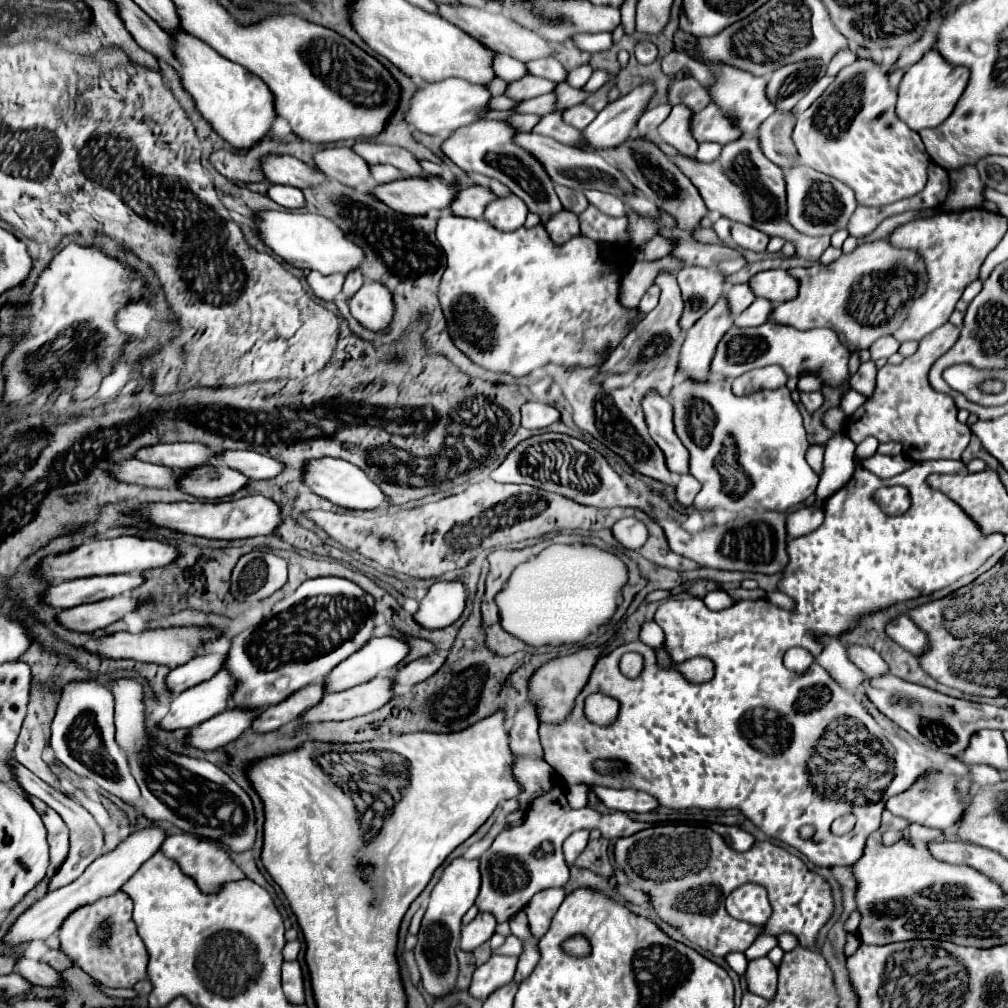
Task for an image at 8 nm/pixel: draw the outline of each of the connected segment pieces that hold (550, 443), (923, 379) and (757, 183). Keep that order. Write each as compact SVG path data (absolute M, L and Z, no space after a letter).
M543 433L531 439L521 441L507 459L491 473L497 483L527 483L533 487L543 487L545 491L559 493L567 499L573 499L581 505L591 507L641 507L649 511L649 505L637 495L629 493L625 481L617 471L607 463L607 459L591 449L581 439L561 435L561 433Z
M951 323L929 333L921 343L919 349L903 359L901 365L885 365L877 371L877 387L875 393L863 403L847 421L845 435L857 445L865 437L875 437L881 443L897 441L903 443L903 453L911 461L921 462L926 460L953 459L953 409L955 409L955 459L961 459L965 451L971 429L957 421L957 407L953 399L945 393L937 393L931 389L927 381L927 371L933 361L943 355L959 337L959 329Z
M741 137L735 143L725 145L719 159L715 159L713 163L703 163L681 155L669 159L673 159L673 163L677 163L677 167L681 167L685 175L689 175L689 179L693 179L693 185L701 193L709 211L717 211L731 221L755 227L769 237L783 237L787 241L793 241L797 245L797 255L807 261L819 261L821 253L829 247L829 237L807 237L789 227L783 169L765 159L755 137Z

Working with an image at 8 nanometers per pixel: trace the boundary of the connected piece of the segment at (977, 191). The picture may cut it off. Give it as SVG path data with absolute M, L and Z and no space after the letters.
M961 167L961 171L949 171L951 189L941 205L943 211L961 211L971 207L983 207L985 183L981 183L975 167Z

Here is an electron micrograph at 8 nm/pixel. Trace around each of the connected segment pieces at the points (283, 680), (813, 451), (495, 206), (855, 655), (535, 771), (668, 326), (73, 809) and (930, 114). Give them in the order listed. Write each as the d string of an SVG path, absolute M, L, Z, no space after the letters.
M317 577L301 583L297 589L297 599L299 607L295 603L271 615L269 619L263 619L251 635L237 635L233 639L229 657L227 657L227 667L231 669L233 677L237 679L237 689L233 693L233 699L237 707L269 707L285 701L289 695L299 691L301 687L307 687L309 683L321 681L333 671L343 659L353 655L357 649L361 649L371 637L373 637L373 595L357 587L349 579L341 577Z
M811 445L807 451L807 463L813 467L813 471L817 475L821 475L821 471L823 471L823 447Z
M517 195L499 197L485 209L485 221L499 231L517 231L525 223L525 203Z
M851 645L849 649L849 659L869 677L879 677L879 675L885 675L889 669L885 667L885 661L881 659L881 655L877 655L877 651L869 649L869 647L857 647L857 645Z
M519 757L513 763L513 775L515 781L521 785L521 793L517 797L519 807L525 811L537 795L545 795L549 787L555 783L555 771L545 763L543 759L533 759L533 757Z
M667 271L659 273L655 277L655 285L661 289L661 299L659 305L641 319L641 323L637 325L635 331L631 331L619 345L617 349L609 355L609 359L601 365L601 371L611 371L611 373L627 373L627 371L647 371L647 363L655 365L661 363L663 359L669 357L669 345L677 339L677 335L681 333L679 329L679 317L683 311L683 301L681 301L681 293L679 293L679 285L675 281L675 277Z
M15 757L9 759L9 765L11 765L11 771L13 771L13 777L17 777L17 783L19 783L27 793L39 797L39 799L45 801L51 809L55 809L55 811L61 815L61 819L65 821L65 825L69 827L69 835L71 835L69 855L67 855L65 863L49 877L47 887L49 887L49 891L53 891L53 889L59 889L59 887L63 887L63 885L69 885L71 881L75 881L75 879L93 863L93 859L97 859L97 857L101 855L101 851L103 851L103 831L101 831L101 827L97 825L97 821L91 817L89 811L85 811L79 803L75 803L75 801L73 801L71 797L67 797L65 793L61 793L61 791L57 791L55 787L47 785L45 781L37 779L37 775L33 775L27 767L23 767L21 763L17 763Z
M931 49L919 63L911 65L903 81L899 85L899 97L897 97L897 117L909 125L913 131L939 127L955 109L959 97L963 95L965 87L969 83L969 69L967 67L955 67L949 65L935 49Z

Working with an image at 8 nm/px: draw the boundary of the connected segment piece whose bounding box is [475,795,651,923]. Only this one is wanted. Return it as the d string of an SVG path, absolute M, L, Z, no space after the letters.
M561 795L555 803L547 803L545 799L537 801L527 811L527 819L519 827L507 827L501 831L493 845L481 855L479 859L479 871L481 871L481 891L475 901L477 909L481 913L495 915L497 923L509 921L515 913L519 913L529 899L549 887L563 887L569 881L569 867L563 859L561 845L563 841L579 831L579 829L593 829L597 827L605 839L619 839L629 837L641 829L647 829L651 823L639 823L633 821L627 813L615 811L609 815L599 815L597 811L583 807L583 809L571 809L565 795Z

